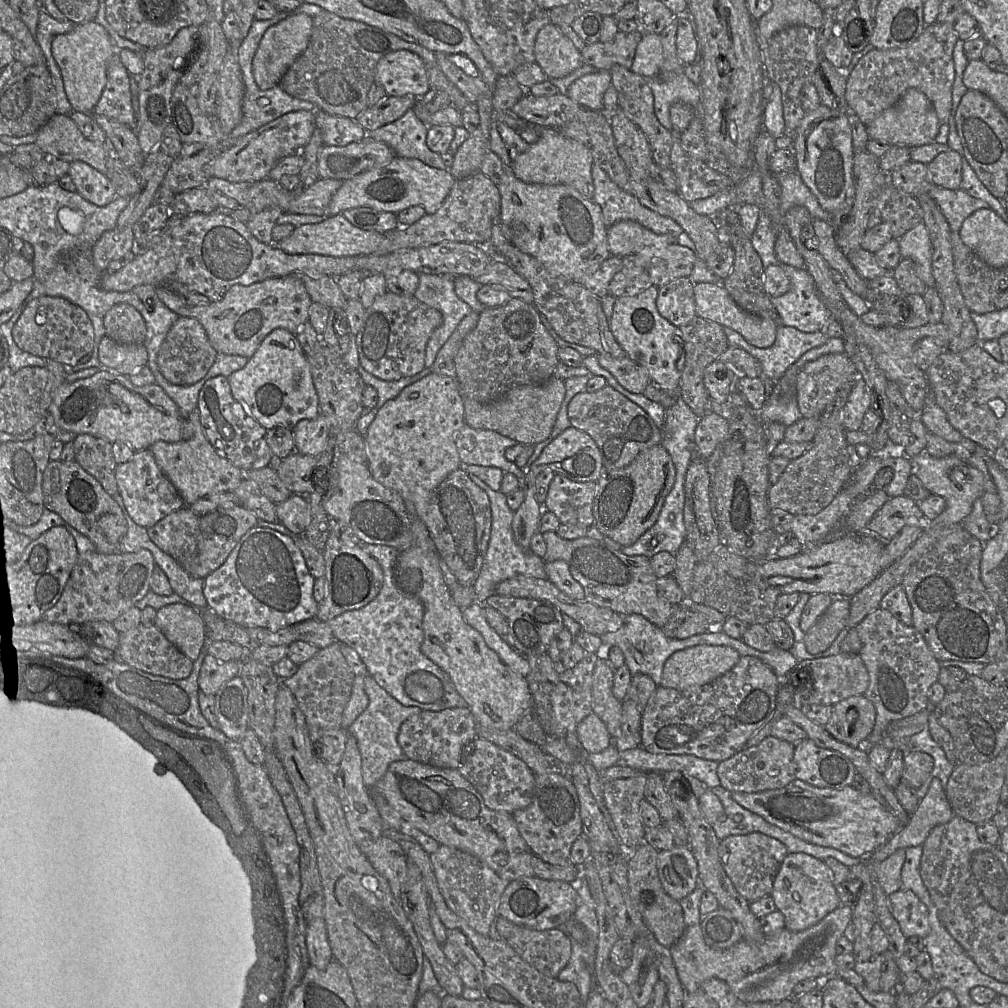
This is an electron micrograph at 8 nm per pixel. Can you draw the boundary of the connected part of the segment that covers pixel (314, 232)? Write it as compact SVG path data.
M343 214L327 216L316 224L303 224L296 227L286 239L273 244L288 254L319 254L334 257L372 255L383 241L385 234L363 230L350 223Z

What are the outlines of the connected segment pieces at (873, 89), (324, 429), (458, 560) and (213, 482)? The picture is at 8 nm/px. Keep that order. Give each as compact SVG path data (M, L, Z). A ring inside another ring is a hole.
M936 22L926 25L921 35L906 47L873 49L846 74L845 95L848 106L864 125L868 125L884 110L894 106L907 89L916 88L931 101L940 124L947 124L955 80L953 50L958 40L953 23Z
M318 415L315 419L303 419L292 428L292 433L295 452L319 456L331 436L330 421L324 415Z
M460 467L451 472L425 502L416 502L415 515L427 526L440 558L458 582L473 586L483 565L491 534L492 516L487 493Z
M194 409L187 417L194 424L194 434L189 440L155 442L149 449L162 473L173 484L185 505L191 505L208 494L233 491L244 478L244 472L228 459L221 457L205 436L199 410Z

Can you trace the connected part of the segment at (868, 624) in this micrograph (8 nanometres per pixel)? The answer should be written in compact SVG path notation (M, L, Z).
M881 607L869 613L857 624L855 630L862 642L858 654L869 674L869 686L865 696L876 708L874 728L861 744L862 748L868 750L872 745L881 742L889 723L930 708L927 692L938 681L941 664L917 629L905 625Z

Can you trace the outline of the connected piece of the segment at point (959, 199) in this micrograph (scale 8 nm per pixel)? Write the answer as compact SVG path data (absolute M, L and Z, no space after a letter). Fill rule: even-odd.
M931 182L929 195L935 200L945 216L951 232L959 232L964 220L976 210L990 208L987 202L972 197L961 188L950 190L936 186Z

